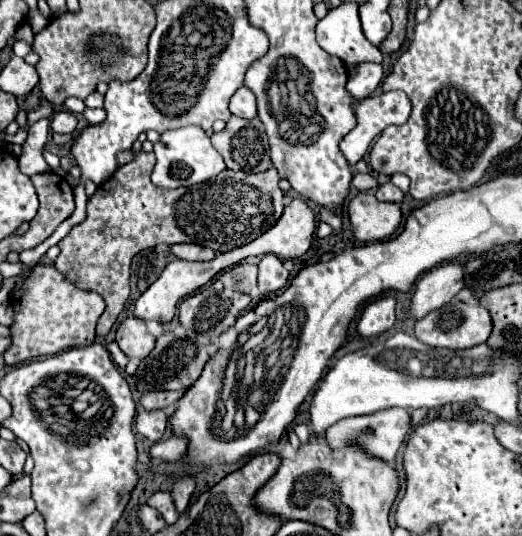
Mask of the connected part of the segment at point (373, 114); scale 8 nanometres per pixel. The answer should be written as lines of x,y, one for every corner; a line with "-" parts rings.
392,90
379,98
359,98
353,104
357,126
341,140
341,152
355,166
367,152
373,138
389,124
403,124
409,118
411,104
401,90

